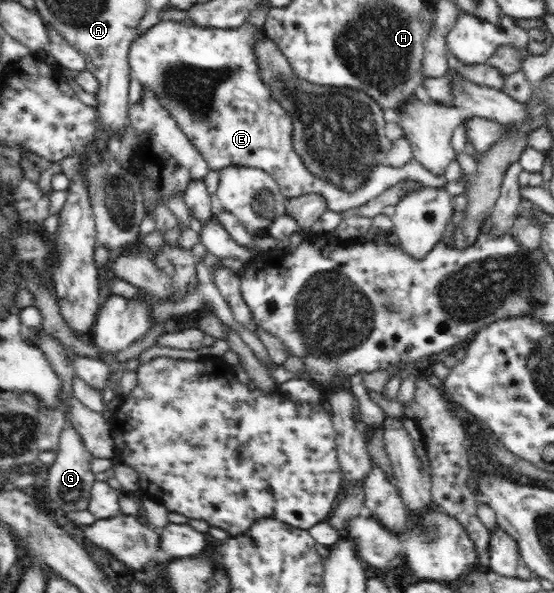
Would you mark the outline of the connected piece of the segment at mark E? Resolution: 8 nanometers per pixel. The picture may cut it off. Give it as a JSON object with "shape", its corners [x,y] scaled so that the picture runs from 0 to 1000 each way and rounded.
{"shape":[[[287,34],[258,52],[235,78],[233,111],[238,128],[256,143],[274,148],[289,179],[310,192],[329,223],[366,263],[377,285],[458,282],[498,302],[511,332],[579,329],[592,354],[625,358],[659,346],[686,325],[729,305],[755,307],[780,317],[801,317],[809,309],[847,304],[823,268],[801,295],[782,295],[744,268],[727,282],[684,280],[639,324],[621,320],[560,293],[552,275],[531,253],[529,201],[489,160],[469,133],[457,76],[477,61],[477,49],[440,35],[433,46],[386,49],[334,42],[310,34]]]}

